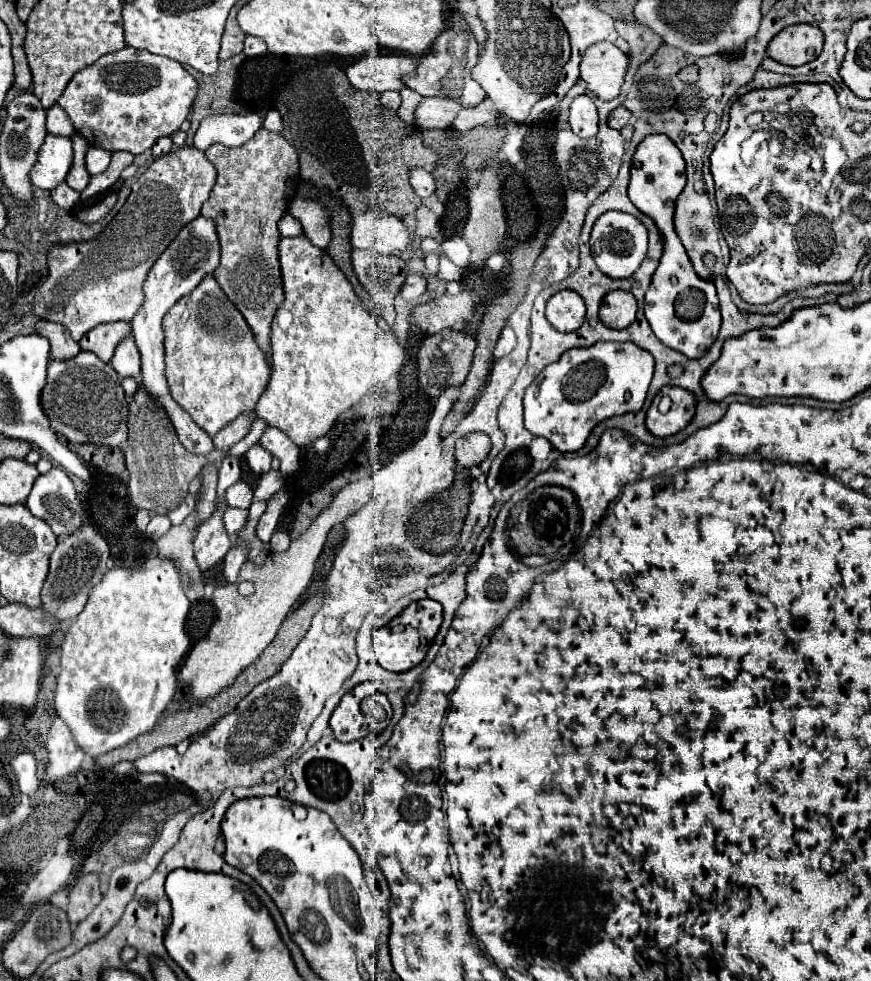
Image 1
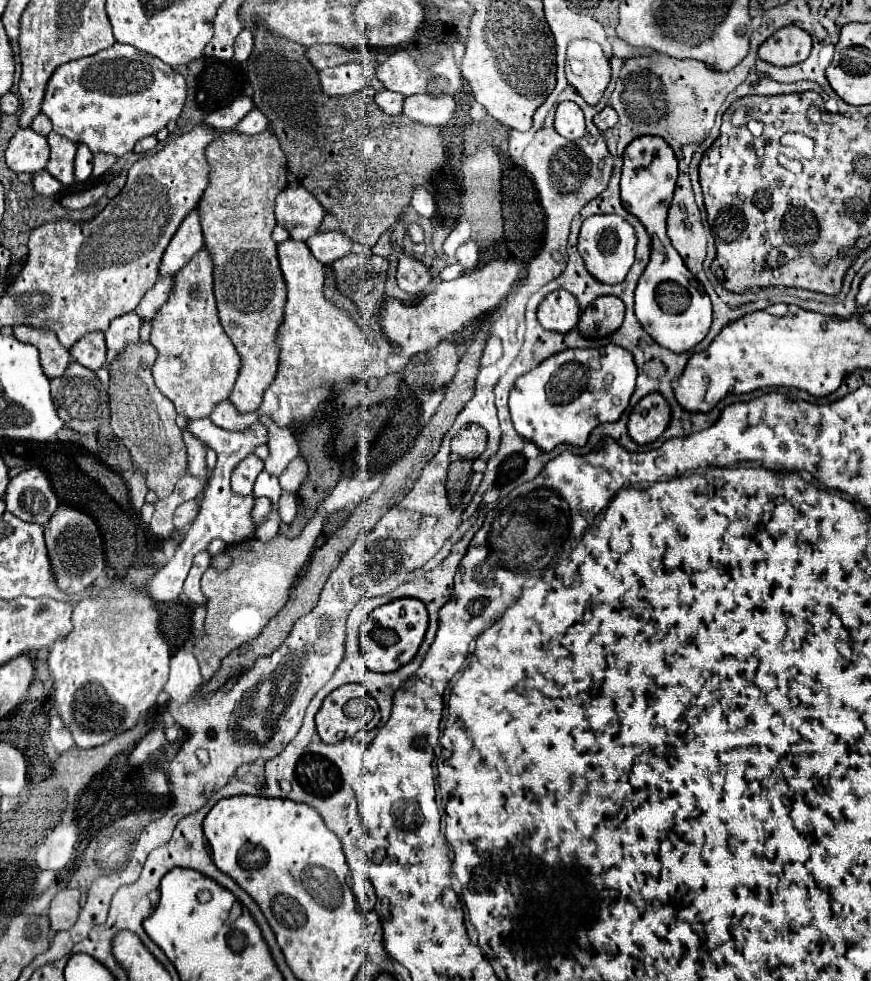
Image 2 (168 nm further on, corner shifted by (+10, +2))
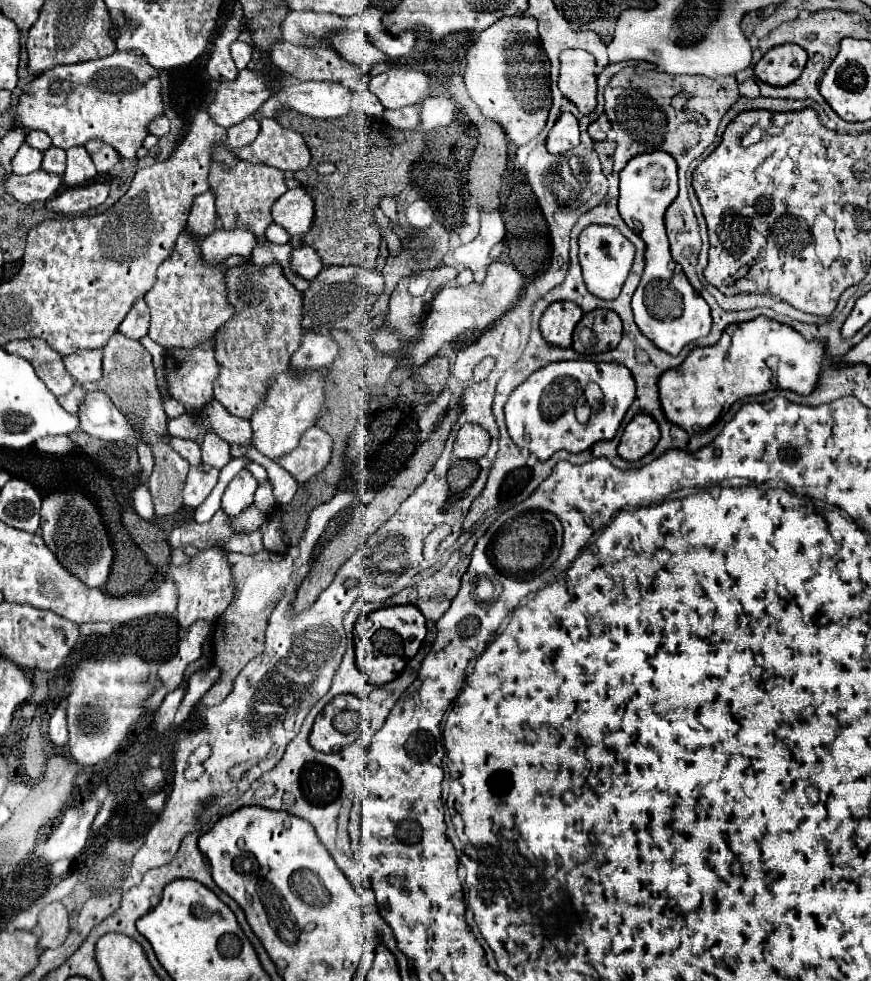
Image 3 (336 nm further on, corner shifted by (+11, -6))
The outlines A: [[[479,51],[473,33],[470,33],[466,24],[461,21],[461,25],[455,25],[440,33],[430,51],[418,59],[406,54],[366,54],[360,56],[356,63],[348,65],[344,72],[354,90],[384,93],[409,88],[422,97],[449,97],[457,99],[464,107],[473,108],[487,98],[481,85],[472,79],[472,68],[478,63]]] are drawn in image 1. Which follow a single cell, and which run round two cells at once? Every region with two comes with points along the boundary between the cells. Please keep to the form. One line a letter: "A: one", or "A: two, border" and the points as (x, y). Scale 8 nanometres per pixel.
A: two, border (417, 59), (413, 70), (400, 77), (405, 87)

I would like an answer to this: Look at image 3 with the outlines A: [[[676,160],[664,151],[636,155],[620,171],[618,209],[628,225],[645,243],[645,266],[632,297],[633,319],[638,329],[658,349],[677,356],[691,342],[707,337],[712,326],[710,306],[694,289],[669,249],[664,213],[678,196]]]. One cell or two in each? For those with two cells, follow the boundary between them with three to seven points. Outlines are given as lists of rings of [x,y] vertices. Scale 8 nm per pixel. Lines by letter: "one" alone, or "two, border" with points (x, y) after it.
A: one

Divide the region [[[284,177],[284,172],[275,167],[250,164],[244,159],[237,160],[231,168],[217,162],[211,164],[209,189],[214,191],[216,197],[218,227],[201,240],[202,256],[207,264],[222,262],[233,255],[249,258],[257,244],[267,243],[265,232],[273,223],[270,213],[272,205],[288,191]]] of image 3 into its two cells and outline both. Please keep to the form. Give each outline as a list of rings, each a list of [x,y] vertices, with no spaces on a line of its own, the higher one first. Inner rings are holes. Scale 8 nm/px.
[[[239,159],[231,166],[225,168],[221,163],[211,164],[209,171],[209,189],[215,193],[215,209],[217,224],[224,229],[245,226],[256,235],[258,244],[267,243],[266,228],[272,223],[270,210],[279,197],[287,193],[288,187],[284,182],[284,172],[275,167],[260,164],[250,164]]]
[[[218,226],[201,240],[201,250],[207,264],[216,264],[233,255],[249,258],[257,244],[256,235],[245,226],[233,227],[233,229]]]

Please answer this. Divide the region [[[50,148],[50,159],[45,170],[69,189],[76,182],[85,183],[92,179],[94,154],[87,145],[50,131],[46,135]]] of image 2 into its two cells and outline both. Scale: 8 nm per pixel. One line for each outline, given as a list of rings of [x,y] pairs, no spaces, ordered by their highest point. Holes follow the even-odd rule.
[[[50,131],[46,137],[50,148],[50,159],[45,170],[62,183],[65,189],[69,189],[76,183],[74,162],[78,143],[55,131]]]
[[[78,144],[74,162],[76,182],[85,183],[92,179],[93,159],[94,154],[87,148],[87,145]]]

